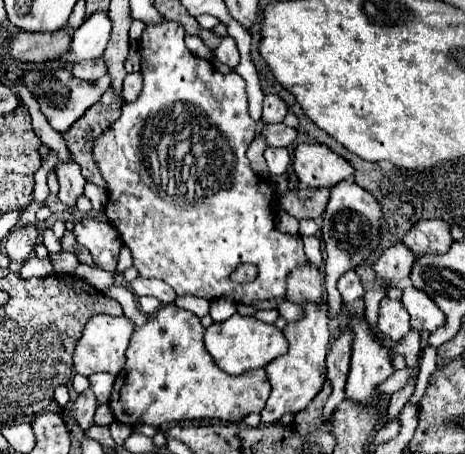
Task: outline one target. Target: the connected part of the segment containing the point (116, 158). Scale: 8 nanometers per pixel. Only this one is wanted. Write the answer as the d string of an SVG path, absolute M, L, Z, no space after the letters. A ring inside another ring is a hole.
M164 21L162 25L148 25L142 33L140 55L142 55L142 69L140 71L142 71L142 77L144 77L142 93L138 95L136 101L122 105L120 119L114 121L114 125L110 125L106 131L102 131L100 137L94 141L94 147L92 147L94 163L104 177L106 191L108 191L108 203L104 207L104 213L106 213L108 221L112 223L112 227L120 233L124 245L130 247L130 251L134 255L134 267L140 271L140 277L156 277L156 279L166 281L176 291L176 295L196 295L196 297L204 297L208 301L212 301L216 297L222 297L222 295L230 295L238 303L244 303L244 305L248 305L254 299L282 297L282 293L286 291L286 273L290 273L290 269L294 269L294 265L302 265L306 255L304 255L304 245L302 245L300 237L284 235L276 229L276 223L274 223L274 203L276 203L274 189L268 181L262 181L252 171L252 167L248 165L250 161L246 159L246 149L252 143L252 139L256 137L256 121L248 115L244 79L234 71L220 73L220 71L212 69L210 61L192 55L188 51L188 47L184 45L184 27L176 21ZM240 263L252 263L252 265L258 267L258 275L256 275L254 281L234 283L230 279L230 273Z

